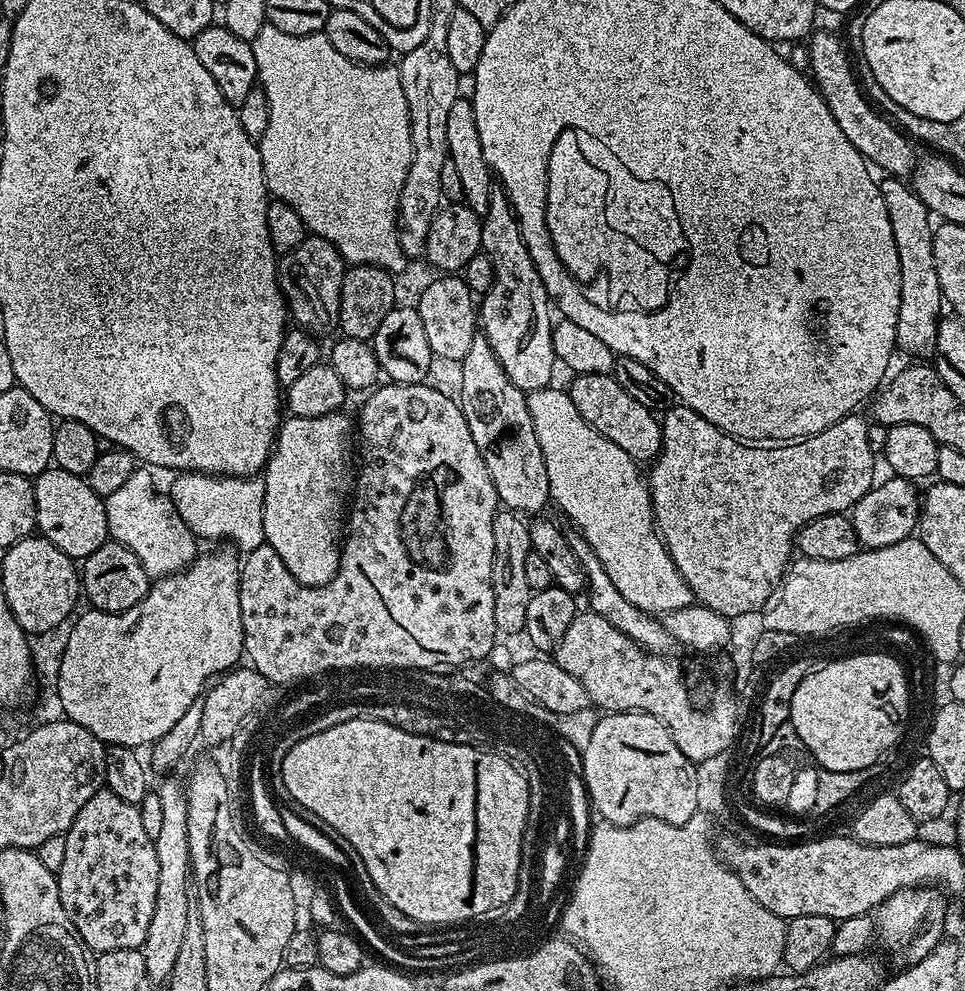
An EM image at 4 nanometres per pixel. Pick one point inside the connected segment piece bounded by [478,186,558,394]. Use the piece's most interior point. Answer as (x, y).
(514, 318)

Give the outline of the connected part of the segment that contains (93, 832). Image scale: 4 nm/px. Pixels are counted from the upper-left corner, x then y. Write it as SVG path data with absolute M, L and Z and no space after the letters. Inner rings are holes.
M107 790L96 792L92 798L78 811L73 824L63 834L66 842L66 862L62 862L60 871L56 873L58 882L58 894L62 898L62 910L66 910L66 918L74 922L74 930L82 938L86 947L92 949L93 953L109 952L110 950L126 950L127 948L143 949L146 942L146 930L150 930L150 918L154 918L154 898L158 898L158 854L154 854L154 840L146 830L142 830L142 814L137 805L130 802L122 802L118 794Z

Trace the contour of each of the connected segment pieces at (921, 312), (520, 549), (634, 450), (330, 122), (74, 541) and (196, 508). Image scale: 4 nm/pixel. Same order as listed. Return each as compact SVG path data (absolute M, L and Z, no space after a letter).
M884 178L879 181L882 202L886 202L886 214L890 214L890 230L894 230L894 246L898 246L900 267L900 301L898 302L898 326L896 347L909 352L912 358L920 358L923 352L931 353L936 347L936 335L942 319L942 297L938 270L934 266L933 213L918 198L911 187L900 178Z
M511 510L497 511L494 518L494 622L497 633L512 636L523 633L526 626L526 609L530 606L533 590L526 578L526 554L532 552L530 530L523 515Z
M582 374L571 377L572 385L567 385L566 391L570 402L578 409L578 414L602 434L602 438L610 438L614 446L619 446L630 454L630 458L637 462L651 462L655 460L662 446L661 421L657 413L651 412L646 406L641 406L631 394L626 394L622 386L616 381L615 375Z
M267 22L262 26L262 30L258 30L258 34L250 43L254 50L258 87L264 91L266 100L270 102L270 123L266 125L266 134L262 134L262 138L258 142L264 181L269 193L275 199L286 202L291 208L298 210L298 218L302 218L305 229L311 235L326 238L326 242L335 246L340 252L340 257L349 265L373 264L379 268L385 268L387 272L393 274L402 271L409 264L410 257L405 254L400 245L401 231L398 221L402 186L406 182L406 174L410 170L412 161L412 123L406 106L406 94L402 94L399 67L359 64L346 58L346 54L338 54L338 50L334 50L334 46L330 46L330 42L323 32L305 36L286 34Z
M50 466L34 480L34 506L39 535L58 546L62 554L83 562L98 546L107 544L110 537L107 526L105 501L90 490L87 479L70 474L70 470Z
M182 472L171 477L172 485L166 488L166 493L169 499L174 504L174 509L178 512L178 515L186 526L190 528L193 534L201 541L204 540L220 540L216 542L228 542L224 540L233 540L237 544L237 549L244 548L245 553L250 553L258 547L259 544L265 543L264 539L264 527L262 526L262 510L264 509L264 481L256 476L209 476L207 472Z

